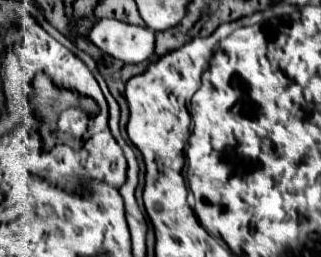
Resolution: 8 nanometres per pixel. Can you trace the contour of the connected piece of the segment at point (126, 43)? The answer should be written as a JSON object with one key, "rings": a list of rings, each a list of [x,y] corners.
{"rings":[[[98,20],[88,34],[102,52],[128,64],[138,64],[154,54],[154,32],[120,20]]]}

